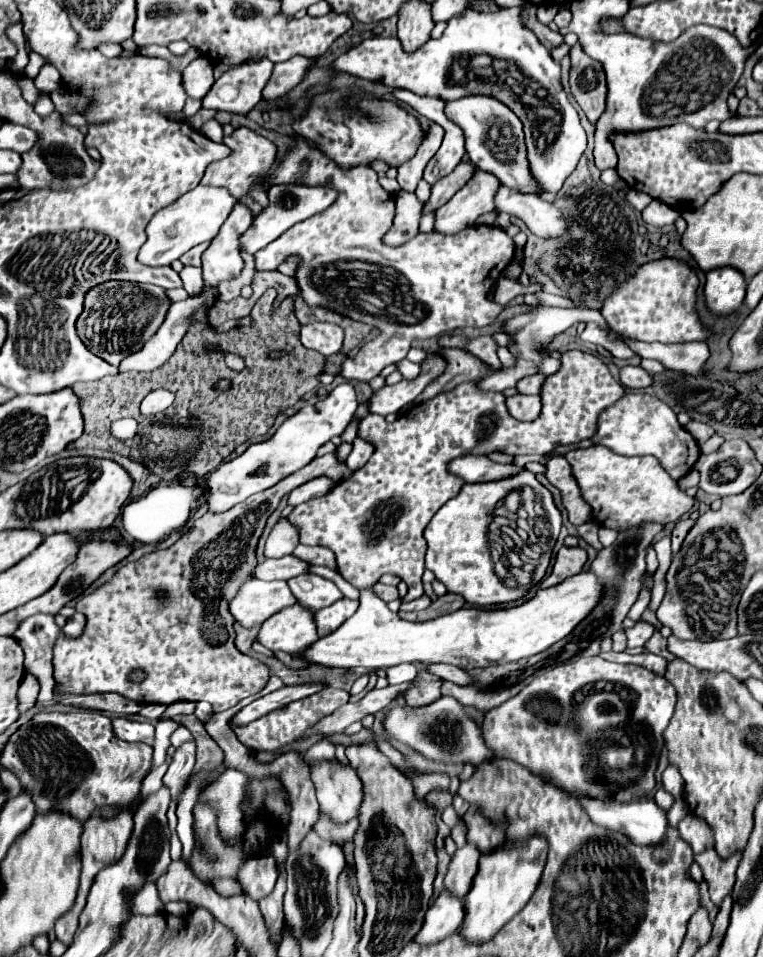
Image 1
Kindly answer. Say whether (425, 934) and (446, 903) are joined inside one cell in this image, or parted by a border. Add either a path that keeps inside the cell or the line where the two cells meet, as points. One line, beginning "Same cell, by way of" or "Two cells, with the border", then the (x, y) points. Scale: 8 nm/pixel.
Same cell, by way of (438, 919)

